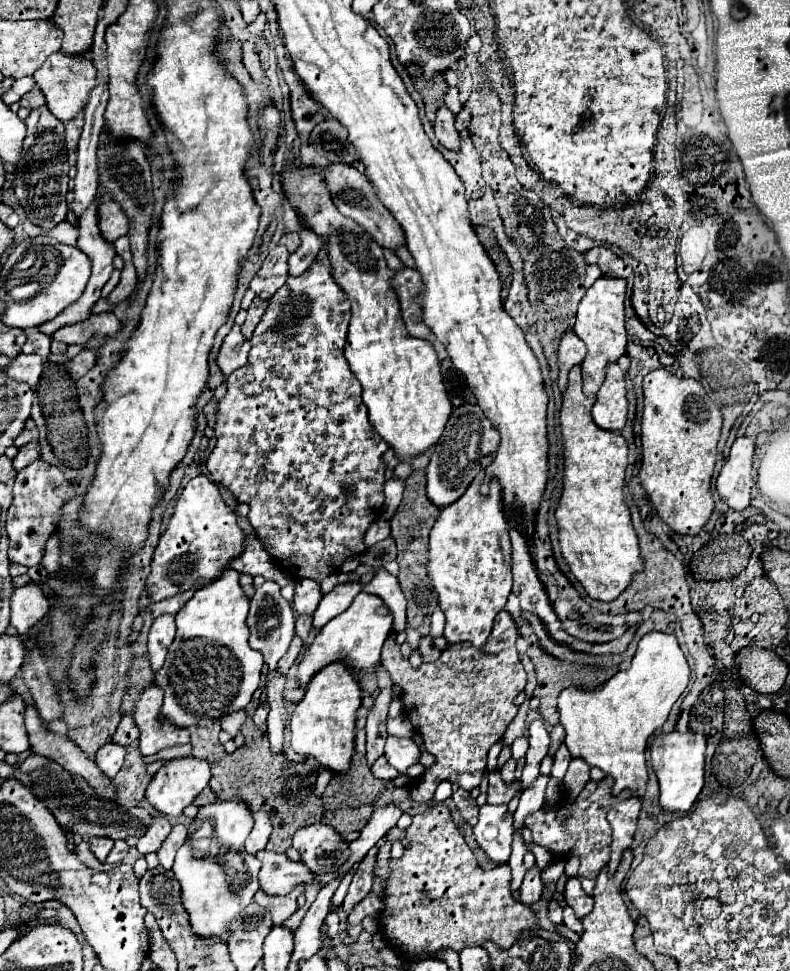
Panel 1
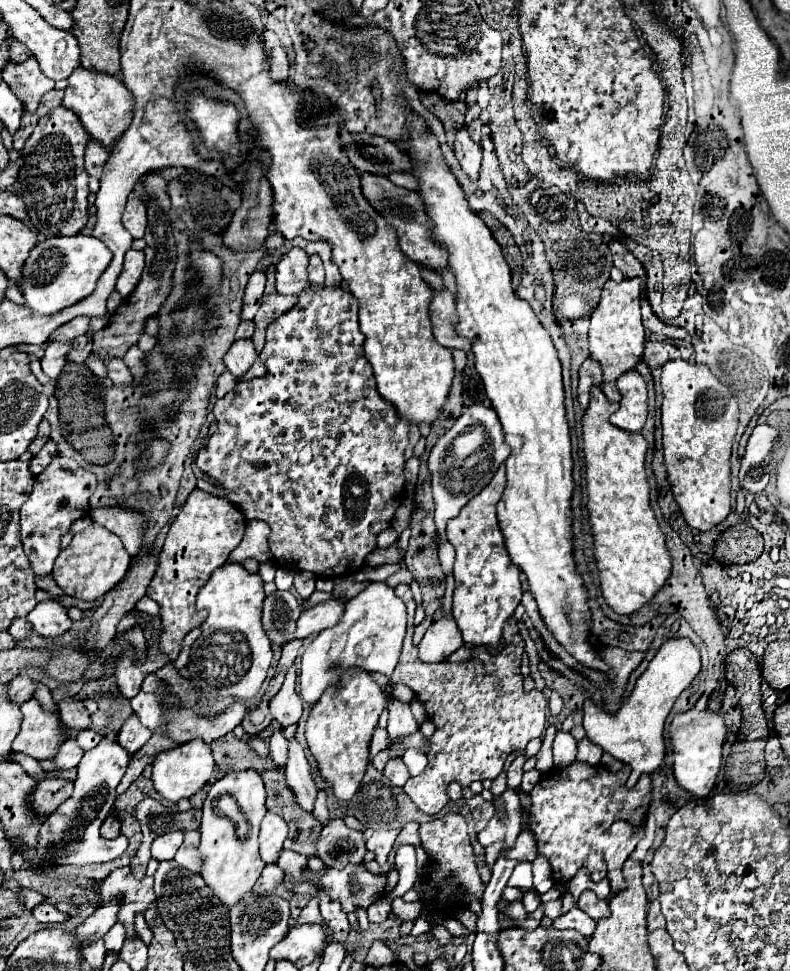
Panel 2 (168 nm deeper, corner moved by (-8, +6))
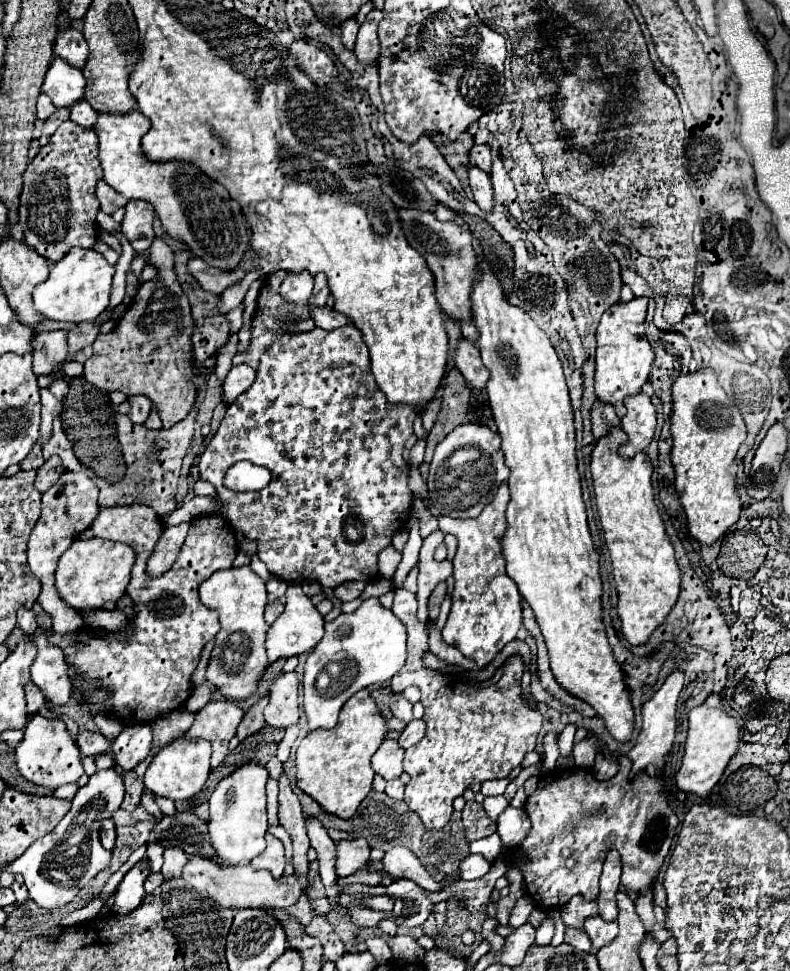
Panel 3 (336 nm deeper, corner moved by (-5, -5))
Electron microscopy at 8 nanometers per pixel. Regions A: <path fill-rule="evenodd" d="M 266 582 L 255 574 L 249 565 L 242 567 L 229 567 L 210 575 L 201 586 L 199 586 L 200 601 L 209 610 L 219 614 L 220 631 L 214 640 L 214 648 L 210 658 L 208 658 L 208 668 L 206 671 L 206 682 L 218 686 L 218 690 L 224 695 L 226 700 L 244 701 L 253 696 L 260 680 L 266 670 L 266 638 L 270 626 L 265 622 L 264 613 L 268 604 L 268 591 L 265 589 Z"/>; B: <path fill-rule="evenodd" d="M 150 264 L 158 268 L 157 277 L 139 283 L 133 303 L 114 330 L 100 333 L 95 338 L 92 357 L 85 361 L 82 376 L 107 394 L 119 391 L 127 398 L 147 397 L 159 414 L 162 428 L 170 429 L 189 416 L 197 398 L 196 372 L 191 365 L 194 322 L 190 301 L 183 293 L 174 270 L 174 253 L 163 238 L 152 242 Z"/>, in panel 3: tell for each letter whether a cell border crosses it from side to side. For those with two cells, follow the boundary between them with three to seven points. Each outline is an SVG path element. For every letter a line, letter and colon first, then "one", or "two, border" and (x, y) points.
A: one
B: one

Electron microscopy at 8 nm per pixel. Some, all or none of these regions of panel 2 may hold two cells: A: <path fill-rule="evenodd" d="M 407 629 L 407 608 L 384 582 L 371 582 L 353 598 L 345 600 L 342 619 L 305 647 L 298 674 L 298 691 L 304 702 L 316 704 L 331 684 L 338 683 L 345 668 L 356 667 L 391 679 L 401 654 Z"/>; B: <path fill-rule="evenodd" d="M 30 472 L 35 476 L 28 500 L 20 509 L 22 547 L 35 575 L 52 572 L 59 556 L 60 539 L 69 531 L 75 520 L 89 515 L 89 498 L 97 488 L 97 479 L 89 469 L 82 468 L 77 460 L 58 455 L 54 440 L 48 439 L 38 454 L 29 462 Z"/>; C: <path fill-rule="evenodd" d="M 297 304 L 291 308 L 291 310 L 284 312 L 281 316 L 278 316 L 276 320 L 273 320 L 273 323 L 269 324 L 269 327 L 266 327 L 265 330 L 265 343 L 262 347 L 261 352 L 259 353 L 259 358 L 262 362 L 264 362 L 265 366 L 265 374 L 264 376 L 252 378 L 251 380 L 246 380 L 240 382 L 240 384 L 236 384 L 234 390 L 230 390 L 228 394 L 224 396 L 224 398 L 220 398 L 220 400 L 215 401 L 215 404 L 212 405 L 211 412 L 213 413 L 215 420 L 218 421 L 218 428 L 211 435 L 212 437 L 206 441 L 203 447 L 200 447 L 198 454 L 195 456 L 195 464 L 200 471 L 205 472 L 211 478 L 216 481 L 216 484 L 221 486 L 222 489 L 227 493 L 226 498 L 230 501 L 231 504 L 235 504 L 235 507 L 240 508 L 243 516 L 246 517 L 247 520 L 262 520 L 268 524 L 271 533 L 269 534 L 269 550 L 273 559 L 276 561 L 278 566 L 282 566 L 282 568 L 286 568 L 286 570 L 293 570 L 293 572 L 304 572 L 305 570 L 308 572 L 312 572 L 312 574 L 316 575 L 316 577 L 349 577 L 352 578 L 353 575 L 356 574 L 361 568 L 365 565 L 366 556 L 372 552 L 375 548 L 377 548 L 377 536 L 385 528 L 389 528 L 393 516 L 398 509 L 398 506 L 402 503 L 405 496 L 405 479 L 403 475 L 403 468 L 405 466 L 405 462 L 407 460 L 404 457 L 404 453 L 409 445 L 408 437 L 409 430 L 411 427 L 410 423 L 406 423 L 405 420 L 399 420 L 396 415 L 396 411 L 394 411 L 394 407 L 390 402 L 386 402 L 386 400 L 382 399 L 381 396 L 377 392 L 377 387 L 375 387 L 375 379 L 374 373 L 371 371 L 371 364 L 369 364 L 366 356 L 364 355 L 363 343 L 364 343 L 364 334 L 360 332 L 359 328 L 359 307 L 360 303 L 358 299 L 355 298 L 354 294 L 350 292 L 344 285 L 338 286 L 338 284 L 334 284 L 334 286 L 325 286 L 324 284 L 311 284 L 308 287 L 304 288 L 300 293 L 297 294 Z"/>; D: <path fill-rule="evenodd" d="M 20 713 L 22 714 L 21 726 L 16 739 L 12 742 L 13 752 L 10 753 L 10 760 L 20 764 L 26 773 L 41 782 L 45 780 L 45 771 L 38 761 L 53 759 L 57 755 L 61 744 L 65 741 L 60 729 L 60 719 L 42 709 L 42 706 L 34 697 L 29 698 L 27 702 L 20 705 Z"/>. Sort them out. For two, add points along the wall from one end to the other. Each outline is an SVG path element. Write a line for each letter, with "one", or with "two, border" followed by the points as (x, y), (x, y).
A: one
B: two, border (57, 455), (45, 466), (35, 476)
C: one
D: two, border (13, 751), (19, 751), (38, 760)

